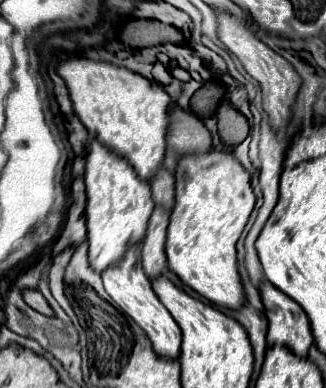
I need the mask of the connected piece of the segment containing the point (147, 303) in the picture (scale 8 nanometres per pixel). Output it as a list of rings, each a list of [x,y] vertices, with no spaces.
[[[132,246],[126,256],[112,268],[102,272],[102,280],[104,280],[104,288],[106,292],[112,296],[112,300],[116,300],[116,304],[146,332],[146,336],[152,342],[154,352],[160,358],[168,358],[168,360],[178,360],[178,352],[182,346],[182,334],[180,328],[176,324],[176,320],[170,316],[170,312],[166,310],[166,306],[154,296],[152,284],[146,278],[144,270],[142,270],[142,260],[140,260],[140,248]]]

